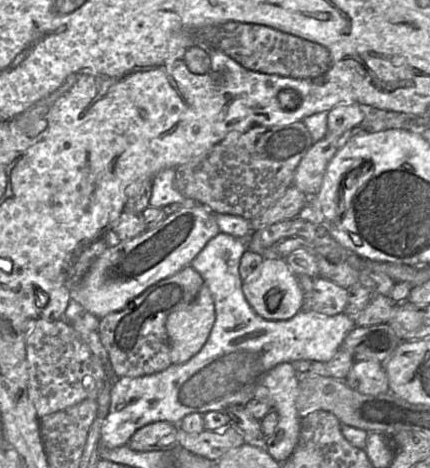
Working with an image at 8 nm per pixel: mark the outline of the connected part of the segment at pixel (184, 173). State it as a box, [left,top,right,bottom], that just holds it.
[175,121,313,221]

